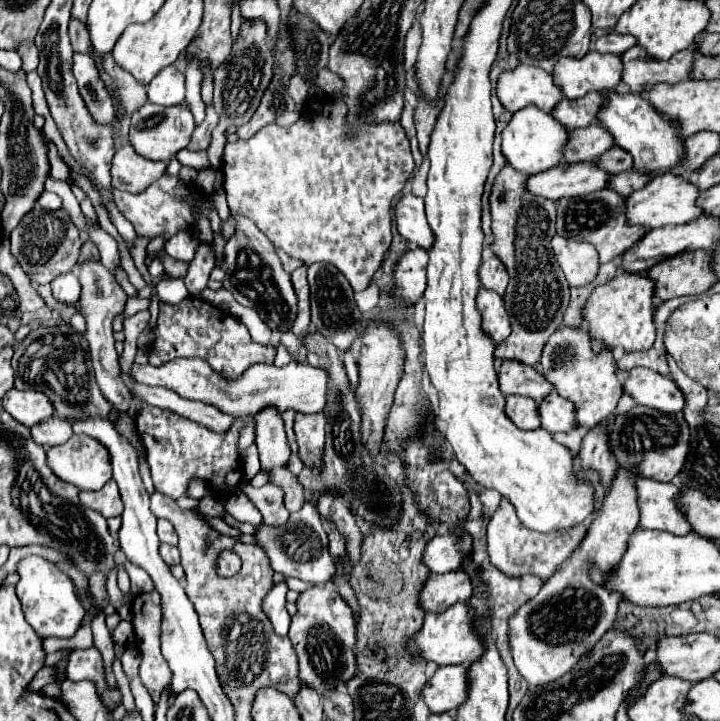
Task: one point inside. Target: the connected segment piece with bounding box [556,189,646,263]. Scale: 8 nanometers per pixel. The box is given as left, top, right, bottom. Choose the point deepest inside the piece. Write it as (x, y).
(598, 217)

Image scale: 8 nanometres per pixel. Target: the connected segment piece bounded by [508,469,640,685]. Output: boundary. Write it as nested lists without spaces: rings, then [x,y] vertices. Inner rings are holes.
[[[618,469],[608,495],[604,497],[604,505],[590,523],[584,541],[566,559],[562,571],[554,573],[550,581],[542,585],[540,593],[526,601],[526,605],[522,605],[522,609],[518,609],[518,613],[514,613],[514,617],[508,621],[508,641],[514,663],[530,685],[550,683],[574,669],[580,657],[584,657],[614,625],[616,609],[622,597],[592,583],[586,569],[590,563],[602,571],[612,569],[622,559],[626,541],[640,521],[634,487],[636,479],[638,477],[630,469]]]

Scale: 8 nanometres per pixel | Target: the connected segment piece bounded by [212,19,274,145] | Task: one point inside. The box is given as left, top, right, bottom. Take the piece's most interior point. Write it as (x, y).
(239, 84)

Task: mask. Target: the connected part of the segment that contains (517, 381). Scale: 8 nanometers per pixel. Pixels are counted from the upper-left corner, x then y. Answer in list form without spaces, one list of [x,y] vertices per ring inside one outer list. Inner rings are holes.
[[[502,361],[502,367],[498,369],[498,383],[504,395],[530,397],[536,403],[552,391],[552,385],[536,369],[520,361]]]

